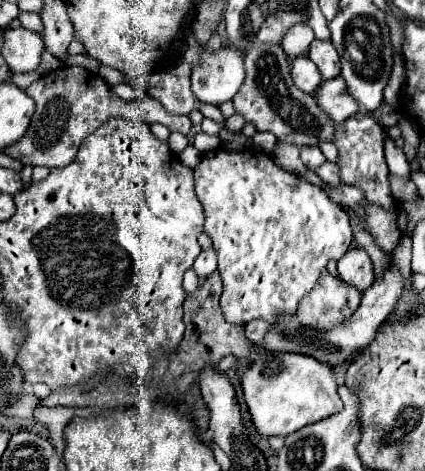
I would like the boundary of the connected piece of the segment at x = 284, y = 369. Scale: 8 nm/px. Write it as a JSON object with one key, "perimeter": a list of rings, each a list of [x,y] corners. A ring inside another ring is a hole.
{"perimeter":[[[261,353],[243,373],[241,387],[253,427],[263,437],[287,437],[289,433],[343,409],[343,401],[337,395],[333,369],[309,355]]]}

